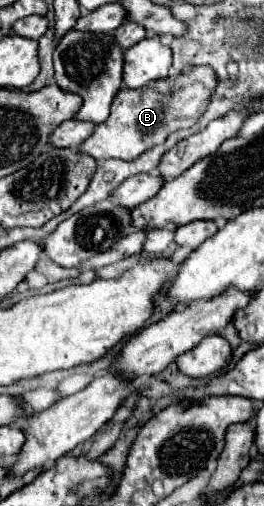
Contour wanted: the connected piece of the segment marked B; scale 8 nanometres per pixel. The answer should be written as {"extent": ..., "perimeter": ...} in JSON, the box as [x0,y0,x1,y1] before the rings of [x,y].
{"extent":[76,65,216,161],"perimeter":[[[204,65],[204,67],[192,67],[190,73],[180,75],[172,87],[168,87],[166,79],[152,81],[142,89],[122,87],[112,101],[110,117],[104,123],[96,125],[94,133],[76,151],[90,155],[96,161],[104,159],[130,161],[140,153],[144,153],[146,149],[164,143],[166,137],[176,129],[192,127],[198,121],[198,117],[206,111],[214,85],[216,85],[214,71],[210,71]]]}

